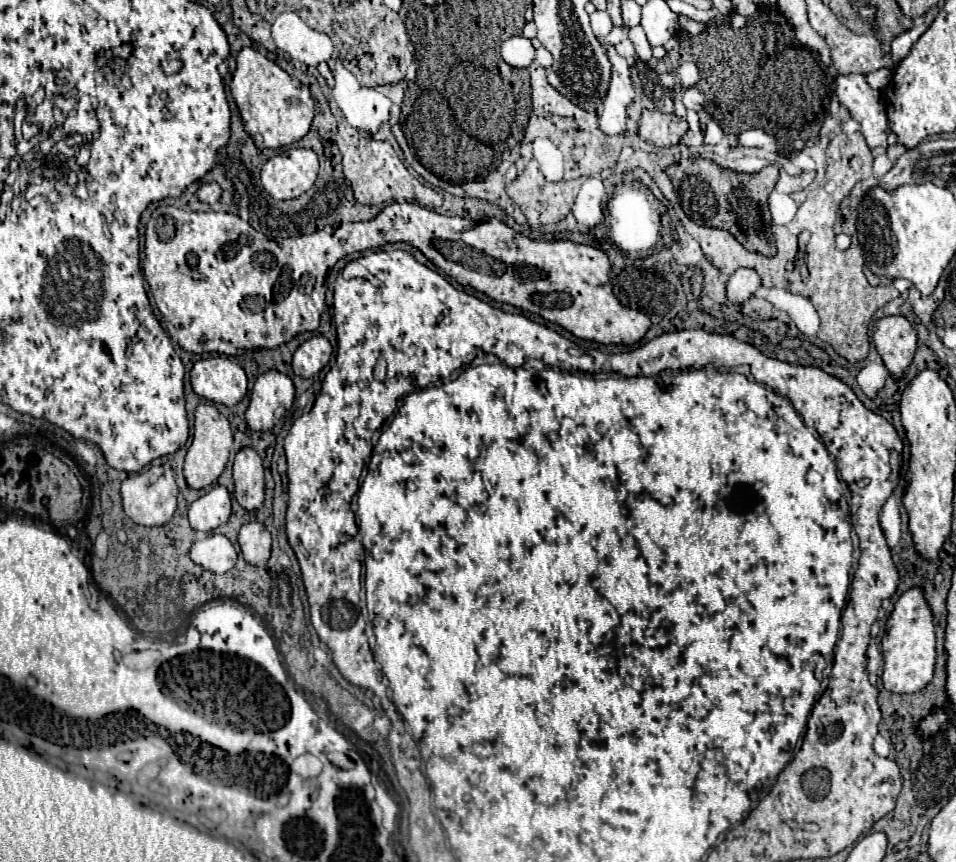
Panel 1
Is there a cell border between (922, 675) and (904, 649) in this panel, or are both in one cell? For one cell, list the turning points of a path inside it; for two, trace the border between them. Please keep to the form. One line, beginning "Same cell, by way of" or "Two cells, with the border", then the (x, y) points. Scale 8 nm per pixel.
Same cell, by way of (911, 662)

